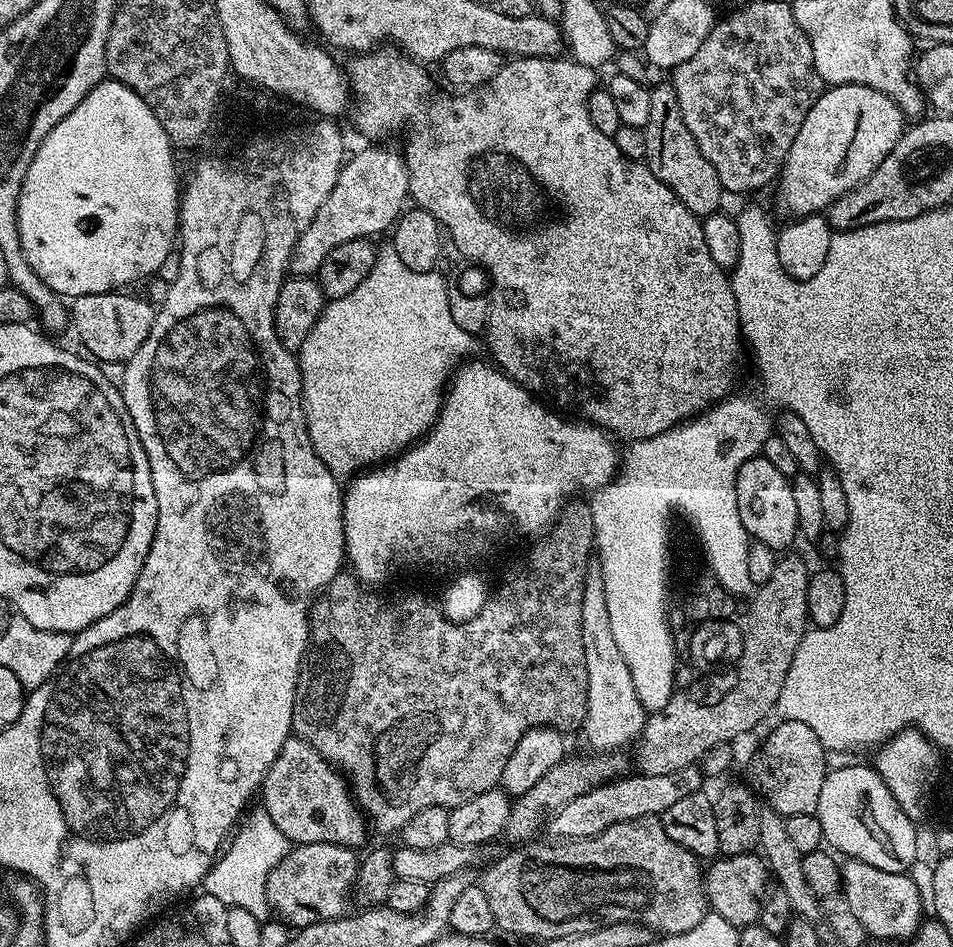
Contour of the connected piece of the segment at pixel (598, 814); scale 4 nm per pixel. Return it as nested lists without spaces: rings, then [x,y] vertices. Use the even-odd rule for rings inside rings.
[[[695,764],[686,766],[682,770],[674,770],[674,774],[650,774],[649,776],[643,774],[635,775],[636,776],[630,776],[626,780],[620,780],[618,782],[613,781],[601,783],[599,786],[589,790],[586,794],[582,794],[578,798],[574,798],[574,802],[569,802],[567,806],[562,806],[562,810],[558,810],[558,814],[554,814],[548,820],[548,823],[546,825],[546,832],[549,832],[549,834],[552,835],[549,837],[559,838],[561,841],[585,840],[586,838],[590,838],[591,836],[597,836],[598,834],[602,834],[602,830],[606,830],[607,828],[609,828],[610,826],[614,826],[618,822],[626,822],[627,820],[637,820],[638,818],[642,818],[643,816],[654,816],[658,818],[660,815],[662,815],[663,812],[665,812],[666,810],[670,810],[670,806],[674,806],[674,802],[679,802],[679,800],[681,800],[682,798],[686,798],[686,794],[694,794],[695,792],[701,791],[703,784],[700,783],[705,783],[706,780],[703,771],[701,771],[701,769]]]

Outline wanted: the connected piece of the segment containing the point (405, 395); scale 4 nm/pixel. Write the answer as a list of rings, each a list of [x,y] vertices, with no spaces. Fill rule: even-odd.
[[[390,244],[384,248],[377,253],[370,274],[357,289],[325,305],[298,353],[310,442],[326,470],[338,478],[351,478],[379,466],[417,443],[435,424],[446,395],[446,386],[440,380],[392,380],[392,368],[396,368],[396,356],[412,356],[412,352],[420,356],[420,344],[444,344],[444,328],[448,328],[448,316],[453,316],[450,308],[444,308],[449,285],[440,272],[410,270]]]

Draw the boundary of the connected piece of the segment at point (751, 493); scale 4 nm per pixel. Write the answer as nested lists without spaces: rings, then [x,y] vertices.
[[[763,454],[750,458],[743,466],[738,470],[736,475],[736,497],[738,498],[738,518],[742,518],[742,526],[748,531],[749,537],[757,544],[765,544],[771,548],[777,550],[788,550],[792,543],[797,543],[798,537],[796,534],[796,527],[798,526],[798,509],[794,507],[794,490],[792,489],[792,481],[789,477],[783,476],[771,462],[766,462],[766,458]]]

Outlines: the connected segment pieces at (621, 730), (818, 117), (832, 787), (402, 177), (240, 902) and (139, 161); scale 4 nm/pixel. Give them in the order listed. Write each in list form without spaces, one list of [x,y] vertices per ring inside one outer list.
[[[596,562],[589,563],[582,590],[582,646],[588,675],[588,705],[582,725],[584,740],[592,747],[589,749],[600,754],[616,750],[612,748],[624,748],[628,743],[631,745],[644,728],[646,710],[638,702],[630,670],[618,650],[618,644],[614,642],[614,632],[610,630],[610,610],[606,606],[604,575]]]
[[[838,84],[821,92],[818,102],[810,106],[810,114],[806,114],[806,122],[802,122],[802,130],[798,130],[798,138],[794,138],[794,146],[790,146],[790,154],[784,159],[784,167],[780,169],[775,181],[776,204],[788,215],[788,218],[815,216],[823,213],[846,190],[854,190],[861,184],[894,150],[901,136],[906,131],[906,117],[901,108],[886,94],[861,84]]]
[[[864,764],[833,767],[822,782],[822,794],[818,794],[814,814],[820,820],[827,847],[837,848],[841,857],[898,873],[907,873],[918,859],[917,825],[905,814],[902,806],[898,806],[894,794],[886,790],[886,782],[882,782],[875,767],[868,765],[867,768]]]
[[[384,146],[368,147],[372,148],[364,148],[353,156],[351,153],[345,159],[334,190],[330,190],[326,202],[318,206],[314,222],[302,230],[292,251],[292,276],[315,277],[322,262],[326,262],[326,254],[330,254],[334,246],[342,246],[342,242],[351,240],[376,238],[379,232],[387,233],[400,219],[401,211],[409,199],[408,167],[404,157],[397,149],[395,152],[392,148],[380,148]]]
[[[263,810],[251,812],[243,817],[242,823],[235,829],[231,837],[232,845],[230,840],[227,847],[219,853],[216,863],[204,878],[202,888],[207,895],[218,898],[218,902],[228,908],[245,908],[250,910],[250,914],[254,914],[256,920],[264,922],[270,916],[268,879],[278,862],[286,858],[290,851],[290,841],[286,834],[282,834],[282,830],[278,830],[278,826],[274,826],[270,814]]]
[[[105,78],[96,84],[94,90],[90,90],[90,94],[86,94],[86,98],[82,98],[82,102],[78,102],[78,106],[74,106],[74,110],[70,110],[70,114],[66,114],[66,118],[62,118],[62,122],[58,122],[58,126],[54,126],[51,134],[38,146],[38,154],[34,154],[34,162],[30,162],[30,170],[26,170],[26,178],[22,182],[22,190],[16,209],[18,210],[18,234],[22,242],[22,250],[26,254],[26,262],[30,262],[30,270],[34,270],[34,274],[38,274],[38,278],[42,278],[42,282],[46,282],[46,286],[50,286],[50,290],[54,290],[62,298],[75,298],[86,294],[102,294],[103,292],[120,290],[128,286],[124,284],[132,284],[135,280],[144,280],[147,276],[154,275],[167,262],[168,255],[171,252],[173,255],[174,245],[178,240],[182,180],[181,177],[176,177],[176,160],[172,155],[174,155],[174,149],[172,143],[168,141],[166,130],[162,130],[162,122],[158,122],[158,118],[154,118],[154,110],[150,110],[150,106],[146,106],[146,102],[142,102],[142,98],[138,98],[138,94],[134,94],[134,90],[122,86],[122,82],[111,78]]]

